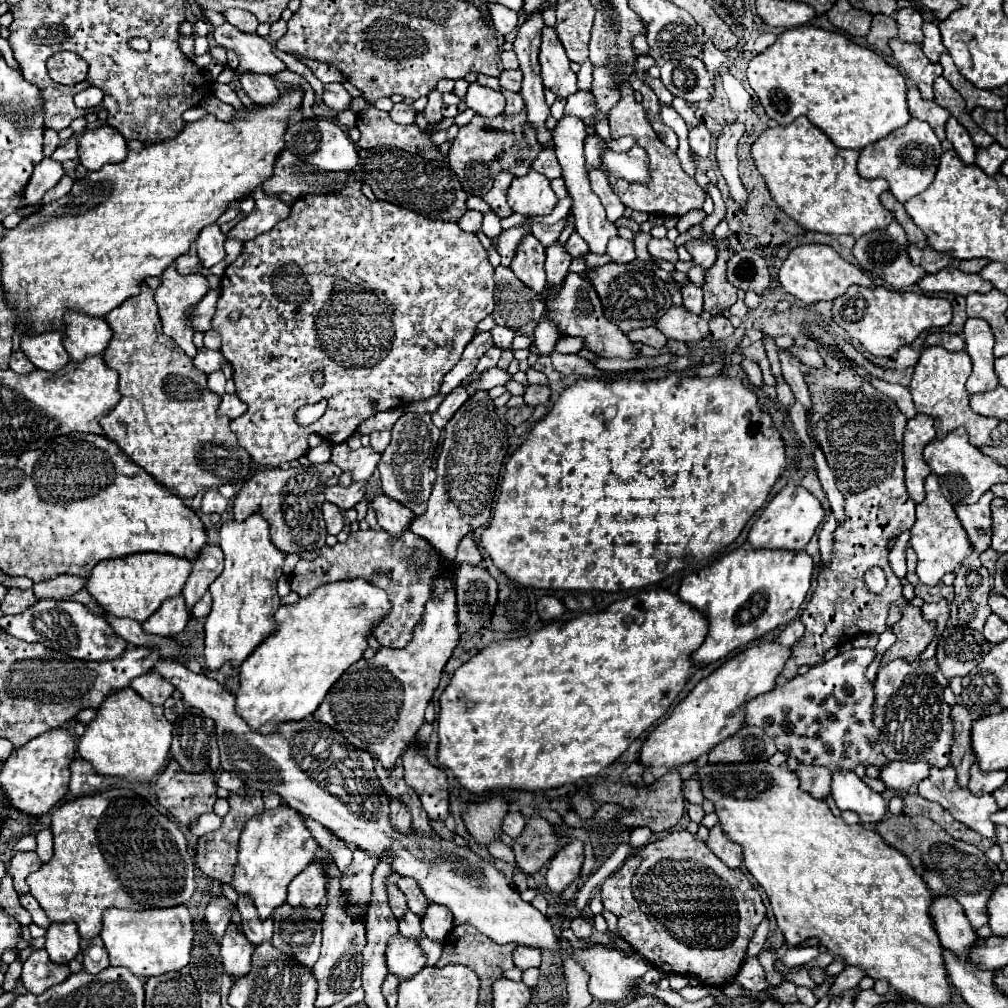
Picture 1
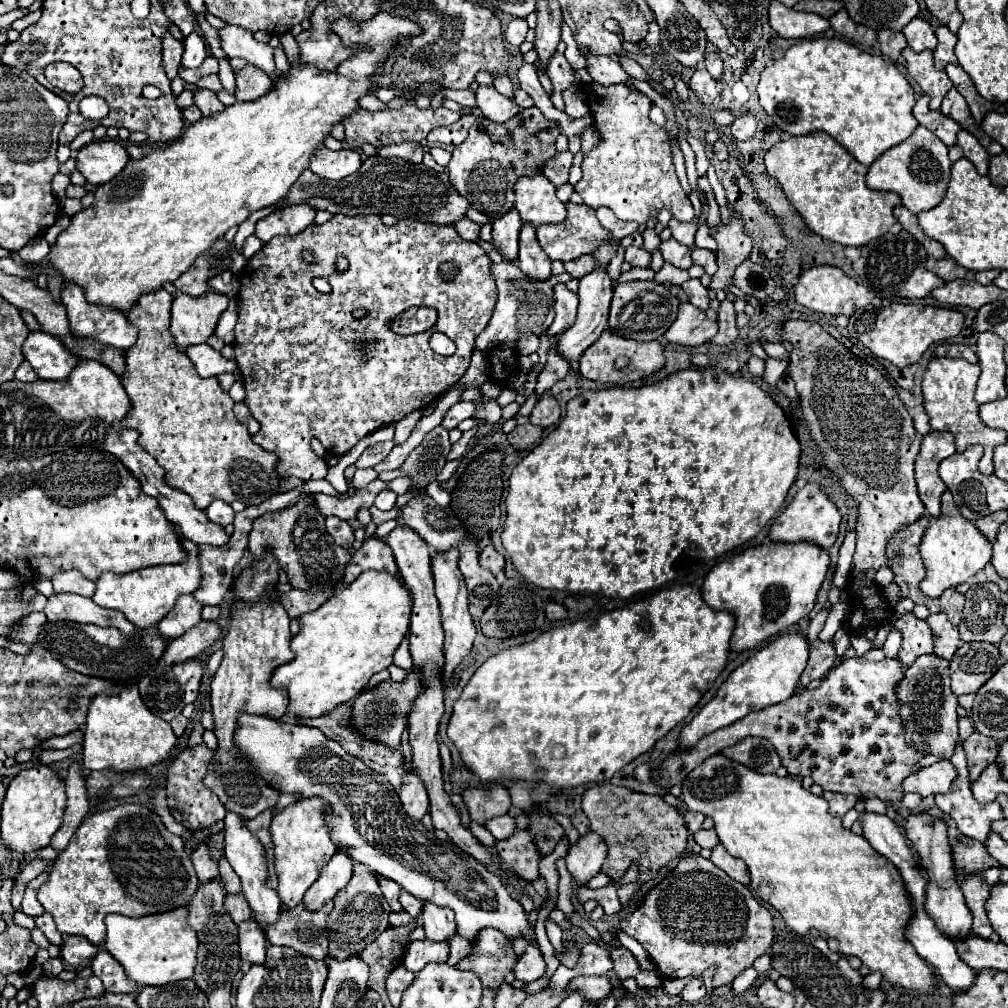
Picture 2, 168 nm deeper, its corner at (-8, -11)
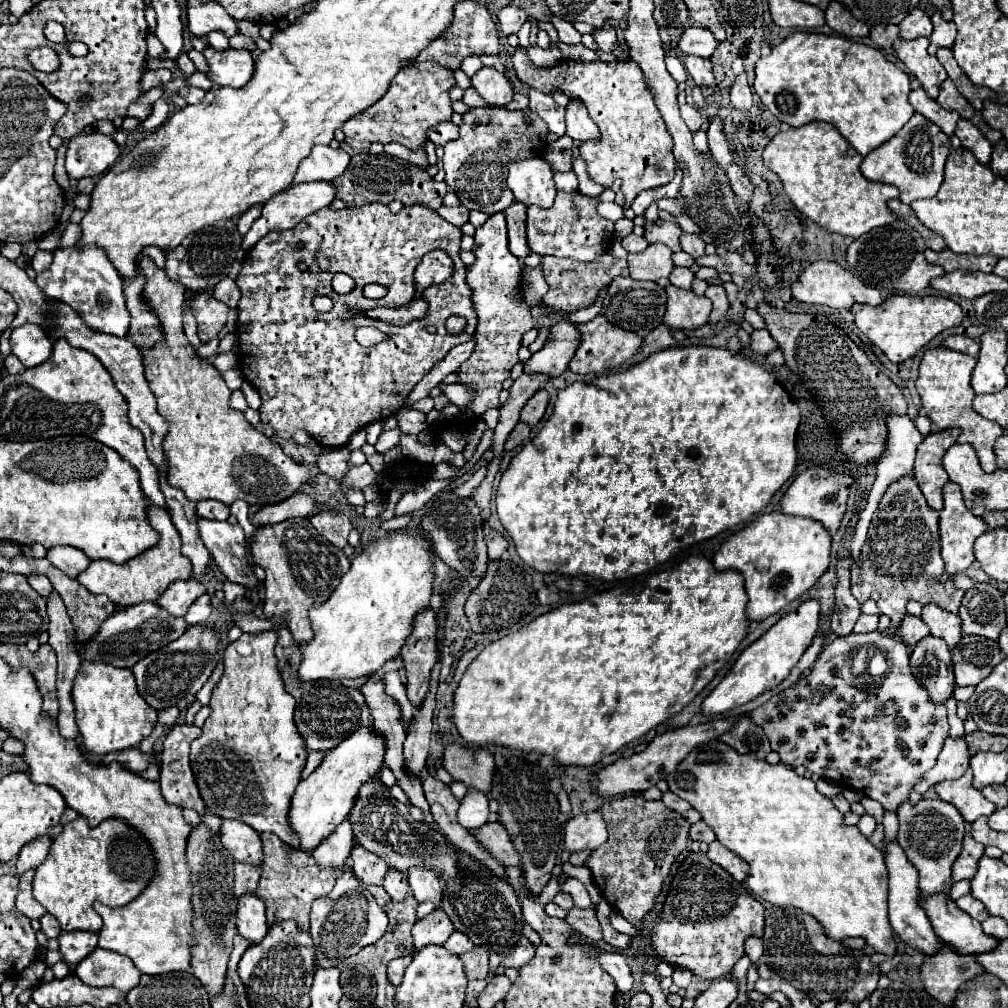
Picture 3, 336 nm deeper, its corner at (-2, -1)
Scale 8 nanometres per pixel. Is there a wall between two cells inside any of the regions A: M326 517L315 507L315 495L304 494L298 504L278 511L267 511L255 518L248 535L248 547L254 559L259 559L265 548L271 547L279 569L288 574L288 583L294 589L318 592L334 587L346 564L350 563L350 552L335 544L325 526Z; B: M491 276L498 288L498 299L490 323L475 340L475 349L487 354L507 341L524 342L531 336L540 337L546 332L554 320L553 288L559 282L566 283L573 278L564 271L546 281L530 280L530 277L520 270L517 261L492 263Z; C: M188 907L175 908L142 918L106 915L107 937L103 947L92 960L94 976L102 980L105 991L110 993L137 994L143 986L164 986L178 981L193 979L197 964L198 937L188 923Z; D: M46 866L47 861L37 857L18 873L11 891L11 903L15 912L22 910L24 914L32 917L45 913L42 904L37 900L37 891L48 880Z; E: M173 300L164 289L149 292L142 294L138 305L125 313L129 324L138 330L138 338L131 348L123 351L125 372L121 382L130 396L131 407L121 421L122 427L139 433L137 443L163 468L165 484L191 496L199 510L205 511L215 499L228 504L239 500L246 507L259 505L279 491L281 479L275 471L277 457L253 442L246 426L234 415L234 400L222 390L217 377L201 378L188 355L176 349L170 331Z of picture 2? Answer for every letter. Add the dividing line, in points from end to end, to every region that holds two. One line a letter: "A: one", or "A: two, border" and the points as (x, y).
A: one
B: one
C: two, border (103, 946), (123, 968), (125, 973), (140, 987)
D: two, border (44, 872), (41, 871), (25, 886), (21, 899), (21, 909)
E: one

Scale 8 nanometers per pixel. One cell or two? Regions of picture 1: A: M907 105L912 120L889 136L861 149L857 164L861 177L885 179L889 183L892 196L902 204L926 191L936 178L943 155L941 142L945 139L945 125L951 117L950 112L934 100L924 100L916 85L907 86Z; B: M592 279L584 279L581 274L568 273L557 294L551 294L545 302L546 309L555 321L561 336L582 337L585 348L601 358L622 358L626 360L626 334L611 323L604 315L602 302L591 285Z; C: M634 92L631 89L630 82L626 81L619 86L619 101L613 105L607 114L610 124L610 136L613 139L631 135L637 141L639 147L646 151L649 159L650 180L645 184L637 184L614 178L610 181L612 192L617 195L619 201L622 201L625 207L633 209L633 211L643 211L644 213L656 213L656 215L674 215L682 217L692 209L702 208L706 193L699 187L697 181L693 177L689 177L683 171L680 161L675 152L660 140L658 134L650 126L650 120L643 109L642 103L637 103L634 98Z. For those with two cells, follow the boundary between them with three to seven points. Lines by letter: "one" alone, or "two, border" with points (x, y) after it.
A: two, border (912, 118), (924, 121), (933, 130), (940, 142)
B: one
C: one

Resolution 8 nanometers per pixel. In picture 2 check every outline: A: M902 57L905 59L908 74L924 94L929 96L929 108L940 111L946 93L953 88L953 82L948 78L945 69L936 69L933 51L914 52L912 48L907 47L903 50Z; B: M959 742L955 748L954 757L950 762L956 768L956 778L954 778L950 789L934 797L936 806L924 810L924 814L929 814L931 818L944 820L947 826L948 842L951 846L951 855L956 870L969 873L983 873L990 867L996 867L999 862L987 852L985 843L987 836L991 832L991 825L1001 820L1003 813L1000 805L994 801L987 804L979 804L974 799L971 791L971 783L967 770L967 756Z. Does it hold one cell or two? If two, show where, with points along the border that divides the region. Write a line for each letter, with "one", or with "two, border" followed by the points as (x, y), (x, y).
A: one
B: two, border (936, 806), (954, 821), (957, 828), (964, 835), (977, 839), (984, 844)

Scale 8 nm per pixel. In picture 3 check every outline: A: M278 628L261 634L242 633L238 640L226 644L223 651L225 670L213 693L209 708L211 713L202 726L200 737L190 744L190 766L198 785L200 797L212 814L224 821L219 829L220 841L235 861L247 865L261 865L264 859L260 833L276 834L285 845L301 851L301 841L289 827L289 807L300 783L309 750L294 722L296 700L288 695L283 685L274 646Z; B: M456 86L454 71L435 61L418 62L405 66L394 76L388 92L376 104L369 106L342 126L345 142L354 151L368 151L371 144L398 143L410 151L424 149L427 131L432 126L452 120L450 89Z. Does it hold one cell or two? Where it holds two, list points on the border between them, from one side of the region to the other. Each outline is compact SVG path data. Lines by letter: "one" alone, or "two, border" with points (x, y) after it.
A: two, border (224, 819), (239, 819), (259, 833)
B: one

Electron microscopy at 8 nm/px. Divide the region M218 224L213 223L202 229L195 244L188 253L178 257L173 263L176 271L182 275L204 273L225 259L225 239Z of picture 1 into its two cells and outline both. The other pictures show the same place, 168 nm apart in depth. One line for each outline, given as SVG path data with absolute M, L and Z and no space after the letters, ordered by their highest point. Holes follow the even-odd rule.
M210 224L202 229L195 242L195 249L197 249L204 272L225 259L225 239L227 236L220 230L218 224Z
M195 244L191 245L188 253L178 257L176 262L173 263L176 271L182 275L189 275L194 273L204 273L202 262L200 262L195 249Z

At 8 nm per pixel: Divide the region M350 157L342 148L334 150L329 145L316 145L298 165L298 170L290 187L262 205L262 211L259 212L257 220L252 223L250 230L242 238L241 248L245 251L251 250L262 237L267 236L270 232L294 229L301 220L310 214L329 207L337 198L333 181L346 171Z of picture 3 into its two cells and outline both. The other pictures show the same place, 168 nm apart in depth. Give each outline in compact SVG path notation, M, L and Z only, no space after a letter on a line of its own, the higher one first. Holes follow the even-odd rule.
M316 145L298 165L290 187L315 180L334 181L346 171L350 157L342 148L334 150L329 145Z
M315 180L314 182L288 187L286 191L282 191L281 194L262 205L262 211L259 212L257 220L252 223L250 230L242 238L241 248L245 251L251 250L262 237L274 230L294 229L301 220L310 214L329 207L335 198L337 198L337 194L333 181Z

